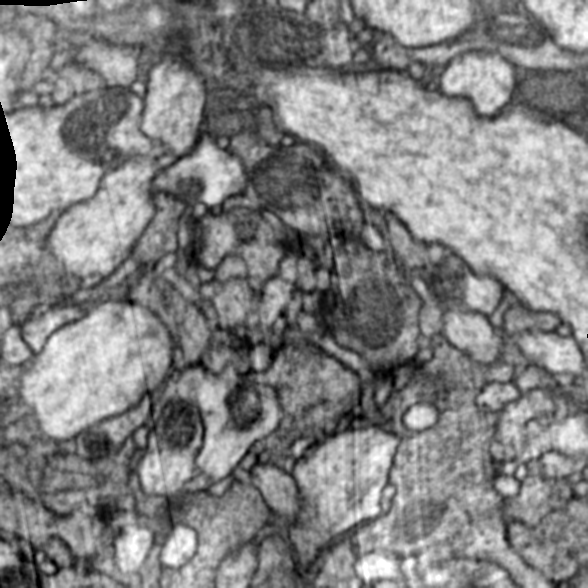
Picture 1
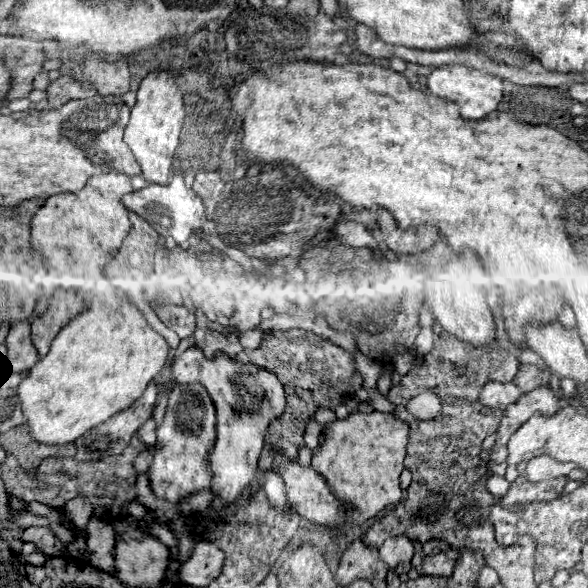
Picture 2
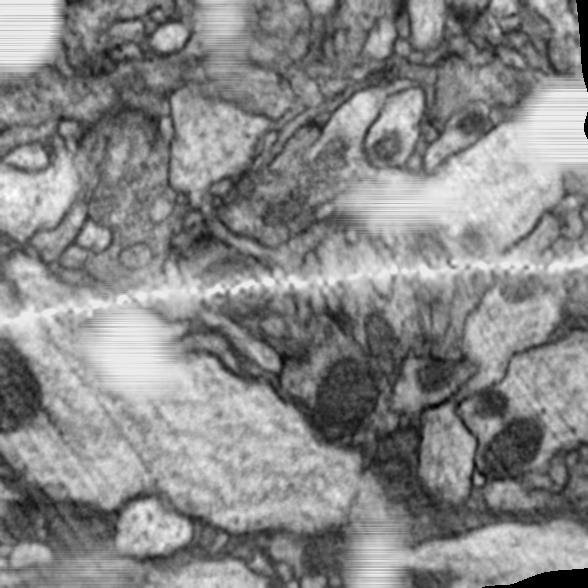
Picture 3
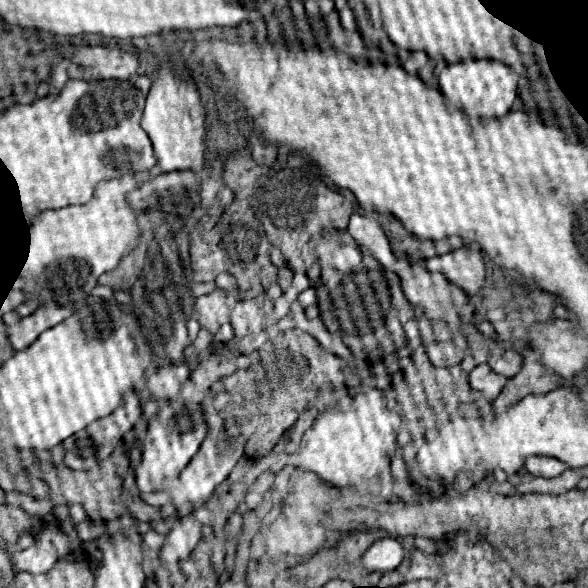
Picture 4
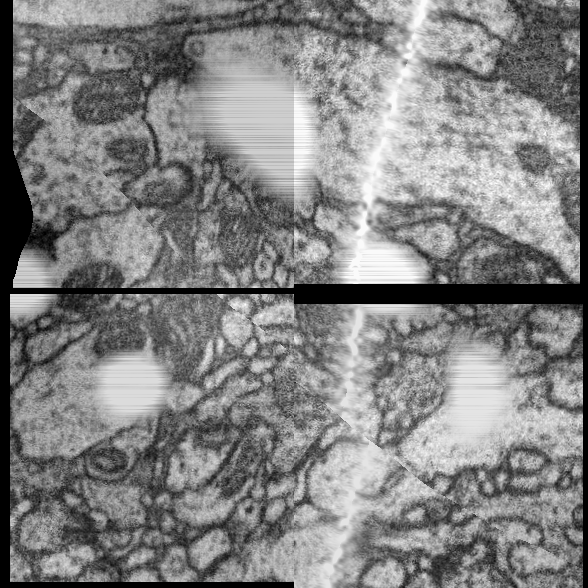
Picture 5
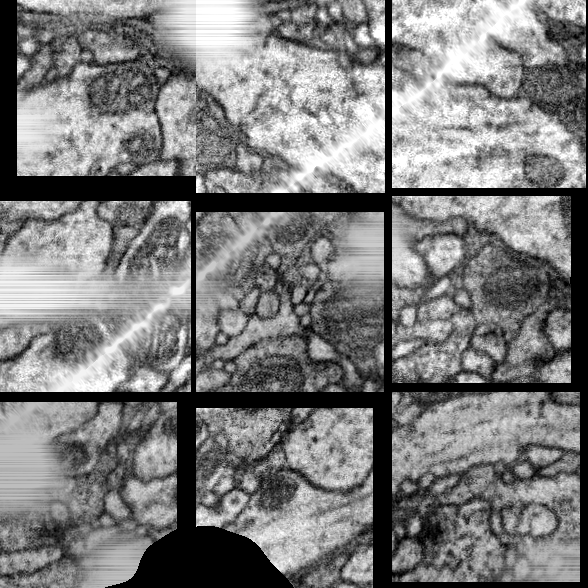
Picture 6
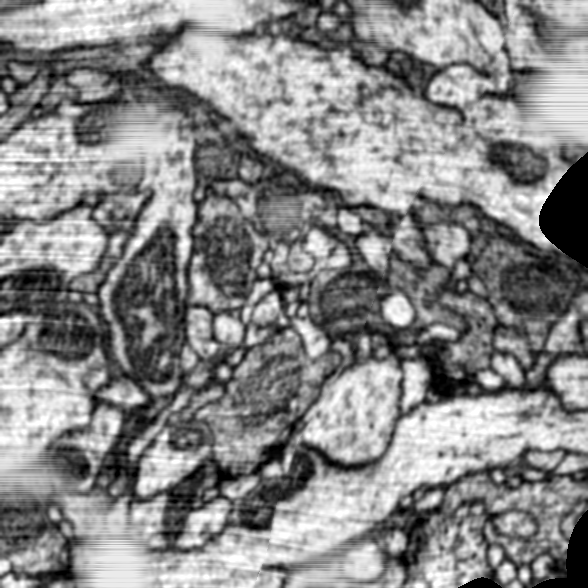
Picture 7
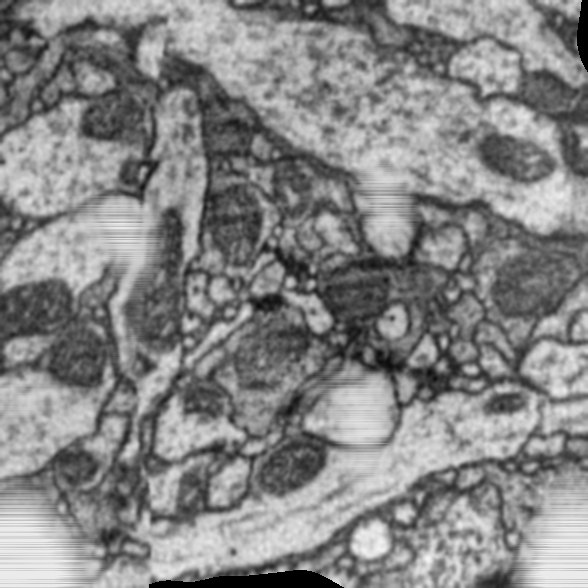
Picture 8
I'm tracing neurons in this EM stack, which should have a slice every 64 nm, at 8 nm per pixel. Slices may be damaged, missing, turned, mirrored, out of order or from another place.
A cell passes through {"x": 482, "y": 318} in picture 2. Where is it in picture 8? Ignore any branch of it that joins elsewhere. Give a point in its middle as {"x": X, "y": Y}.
{"x": 390, "y": 234}

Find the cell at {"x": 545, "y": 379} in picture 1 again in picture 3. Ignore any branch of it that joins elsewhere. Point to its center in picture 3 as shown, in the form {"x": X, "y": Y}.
{"x": 77, "y": 257}

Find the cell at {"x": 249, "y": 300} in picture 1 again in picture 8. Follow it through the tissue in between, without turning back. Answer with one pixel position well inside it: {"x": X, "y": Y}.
{"x": 196, "y": 282}

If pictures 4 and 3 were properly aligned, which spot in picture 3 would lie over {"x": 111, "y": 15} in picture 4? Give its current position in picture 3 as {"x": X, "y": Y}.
{"x": 519, "y": 543}

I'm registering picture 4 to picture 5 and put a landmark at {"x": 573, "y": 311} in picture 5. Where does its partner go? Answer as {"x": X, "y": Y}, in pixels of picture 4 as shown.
{"x": 586, "y": 329}

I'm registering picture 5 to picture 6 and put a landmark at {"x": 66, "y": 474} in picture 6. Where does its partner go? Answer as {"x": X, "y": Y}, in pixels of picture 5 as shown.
{"x": 103, "y": 480}

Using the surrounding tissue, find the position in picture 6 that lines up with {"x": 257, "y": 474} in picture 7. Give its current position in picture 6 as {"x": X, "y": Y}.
{"x": 261, "y": 462}

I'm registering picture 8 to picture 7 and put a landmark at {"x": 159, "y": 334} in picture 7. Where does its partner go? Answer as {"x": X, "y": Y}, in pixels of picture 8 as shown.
{"x": 166, "y": 302}

